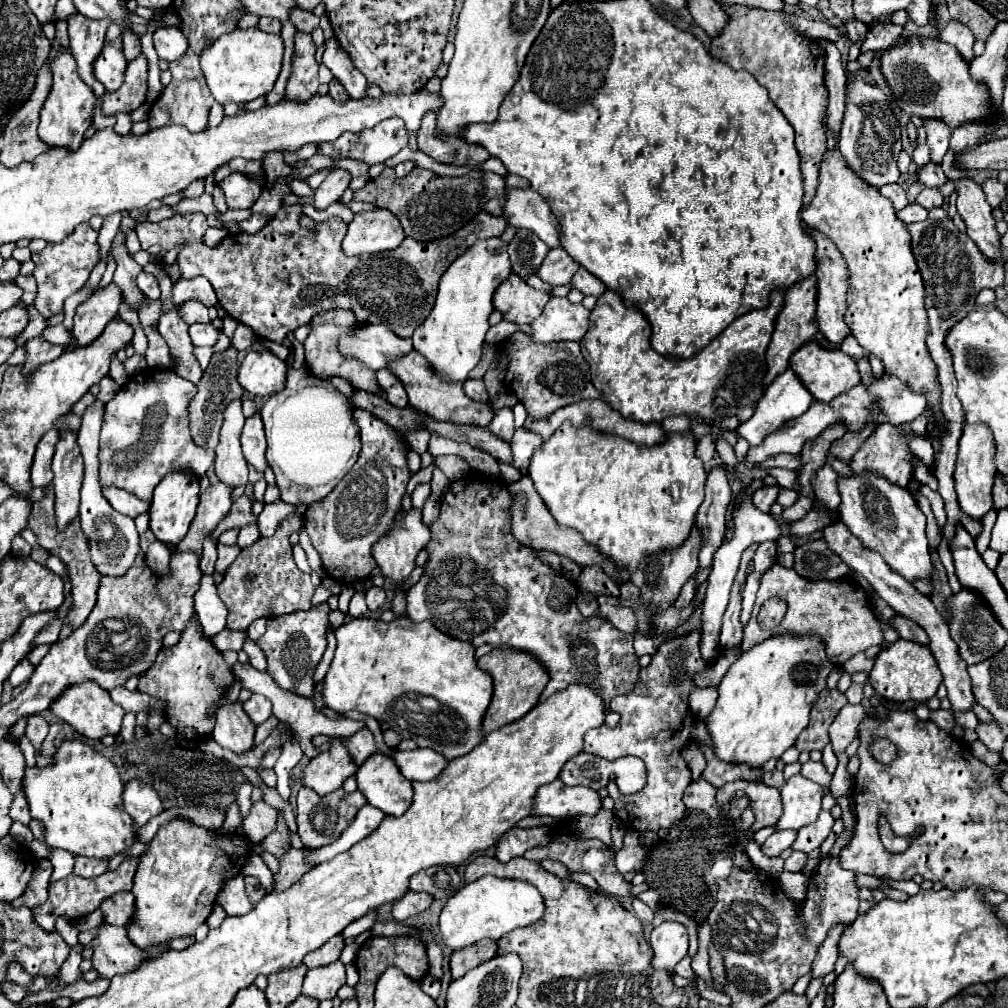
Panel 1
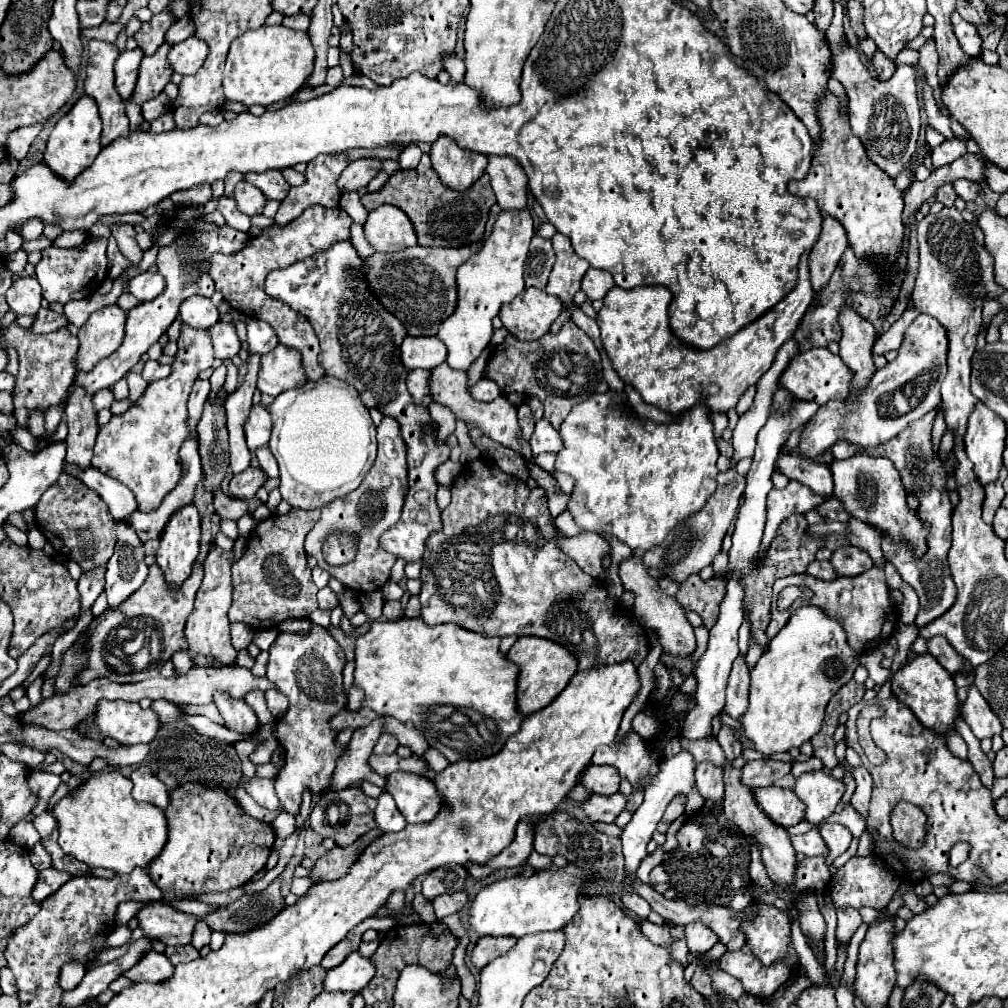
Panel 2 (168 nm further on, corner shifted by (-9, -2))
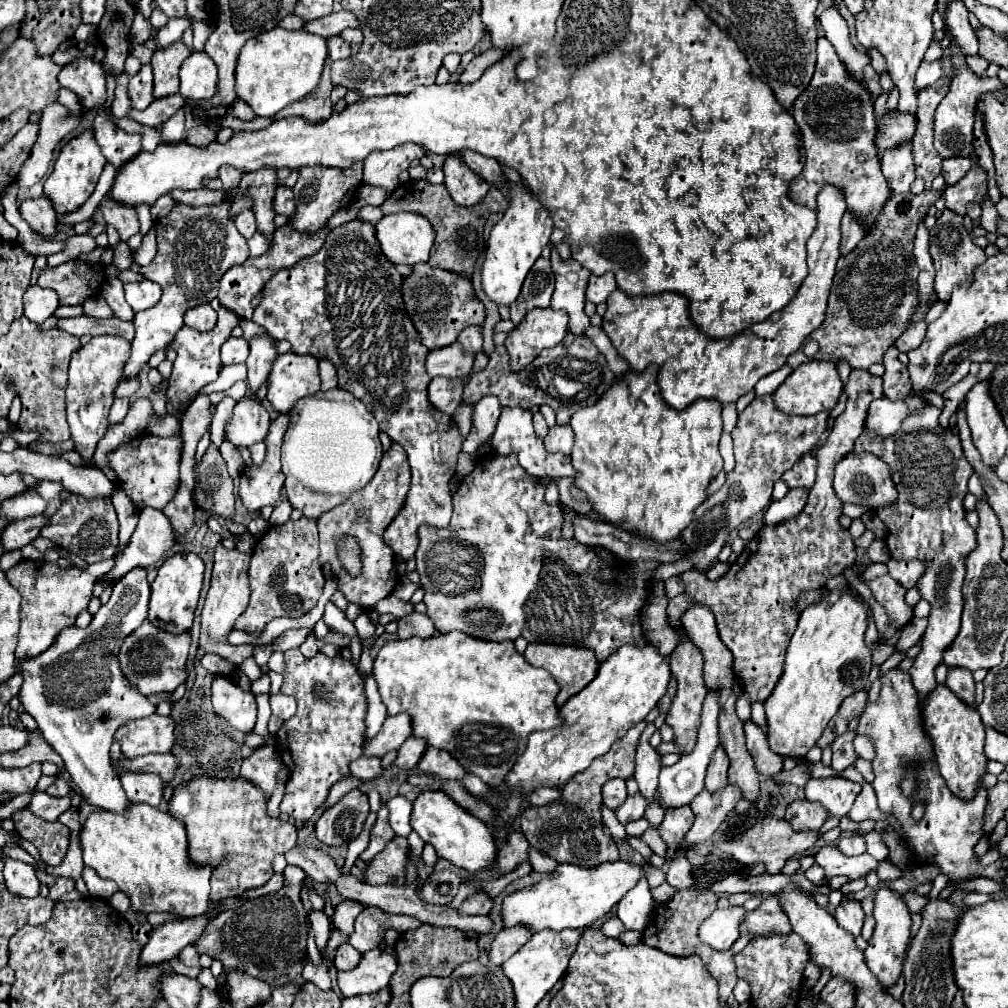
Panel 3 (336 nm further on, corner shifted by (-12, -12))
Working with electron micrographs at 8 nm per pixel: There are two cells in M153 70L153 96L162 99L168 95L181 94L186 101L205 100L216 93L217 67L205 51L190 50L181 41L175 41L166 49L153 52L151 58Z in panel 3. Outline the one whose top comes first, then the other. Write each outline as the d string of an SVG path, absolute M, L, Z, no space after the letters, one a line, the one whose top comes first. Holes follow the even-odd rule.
M175 41L166 49L153 52L151 67L153 70L153 96L162 99L179 93L179 70L182 63L191 54L191 50L181 41Z
M191 50L179 70L179 94L186 101L205 100L216 93L217 67L205 51Z

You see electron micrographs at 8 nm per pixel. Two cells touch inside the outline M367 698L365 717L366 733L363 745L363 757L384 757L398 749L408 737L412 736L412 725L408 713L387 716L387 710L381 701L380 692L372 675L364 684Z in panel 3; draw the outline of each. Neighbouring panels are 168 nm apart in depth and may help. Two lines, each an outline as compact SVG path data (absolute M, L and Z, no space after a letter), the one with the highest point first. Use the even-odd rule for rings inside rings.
M372 675L366 678L364 684L365 695L367 698L367 714L365 717L366 733L365 738L371 738L377 735L382 728L382 724L387 717L387 710L381 701L380 692Z
M408 713L387 716L374 737L367 738L363 745L363 757L384 757L398 749L408 737L412 736L412 725Z

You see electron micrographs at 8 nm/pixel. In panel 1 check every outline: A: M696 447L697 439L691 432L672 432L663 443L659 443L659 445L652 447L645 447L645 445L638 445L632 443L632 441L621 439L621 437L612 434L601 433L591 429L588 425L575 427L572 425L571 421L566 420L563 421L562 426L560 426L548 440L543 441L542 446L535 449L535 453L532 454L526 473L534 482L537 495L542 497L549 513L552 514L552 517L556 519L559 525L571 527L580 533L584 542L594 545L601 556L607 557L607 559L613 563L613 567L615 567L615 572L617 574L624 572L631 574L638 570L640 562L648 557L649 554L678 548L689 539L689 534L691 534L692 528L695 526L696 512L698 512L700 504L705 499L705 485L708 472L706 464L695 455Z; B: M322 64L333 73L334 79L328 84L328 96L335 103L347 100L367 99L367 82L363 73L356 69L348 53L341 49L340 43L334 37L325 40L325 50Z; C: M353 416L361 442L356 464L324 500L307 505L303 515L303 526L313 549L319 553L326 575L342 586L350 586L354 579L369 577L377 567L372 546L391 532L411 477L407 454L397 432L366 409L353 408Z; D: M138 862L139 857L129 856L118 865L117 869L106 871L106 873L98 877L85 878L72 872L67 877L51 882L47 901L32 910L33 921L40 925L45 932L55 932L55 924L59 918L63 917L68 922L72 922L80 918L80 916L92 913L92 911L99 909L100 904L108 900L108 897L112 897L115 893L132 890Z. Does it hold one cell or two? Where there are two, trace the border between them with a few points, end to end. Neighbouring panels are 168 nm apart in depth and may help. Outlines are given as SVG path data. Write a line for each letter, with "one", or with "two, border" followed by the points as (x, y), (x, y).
A: one
B: two, border (334, 78), (344, 87), (351, 98)
C: one
D: one

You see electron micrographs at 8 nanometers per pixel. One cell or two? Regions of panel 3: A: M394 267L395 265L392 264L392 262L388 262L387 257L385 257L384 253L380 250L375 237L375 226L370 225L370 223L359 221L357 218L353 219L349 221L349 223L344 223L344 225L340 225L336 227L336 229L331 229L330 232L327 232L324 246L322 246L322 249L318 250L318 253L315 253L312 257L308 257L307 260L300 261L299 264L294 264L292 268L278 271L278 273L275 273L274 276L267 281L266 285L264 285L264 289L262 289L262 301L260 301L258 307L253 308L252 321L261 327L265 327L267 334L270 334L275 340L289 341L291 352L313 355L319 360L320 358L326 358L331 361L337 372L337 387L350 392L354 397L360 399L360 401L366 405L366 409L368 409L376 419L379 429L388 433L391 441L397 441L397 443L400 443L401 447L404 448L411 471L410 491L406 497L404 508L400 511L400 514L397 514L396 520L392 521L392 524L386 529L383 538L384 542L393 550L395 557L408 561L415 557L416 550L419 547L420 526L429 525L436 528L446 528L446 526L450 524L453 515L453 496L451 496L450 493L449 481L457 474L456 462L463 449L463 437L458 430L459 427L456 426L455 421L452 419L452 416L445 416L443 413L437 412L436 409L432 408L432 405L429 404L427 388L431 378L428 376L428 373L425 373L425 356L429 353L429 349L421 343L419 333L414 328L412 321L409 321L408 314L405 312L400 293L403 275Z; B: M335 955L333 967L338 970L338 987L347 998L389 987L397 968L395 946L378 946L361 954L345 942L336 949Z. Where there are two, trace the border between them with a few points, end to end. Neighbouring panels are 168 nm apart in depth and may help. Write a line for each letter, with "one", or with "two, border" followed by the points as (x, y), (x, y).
A: one
B: two, border (362, 954), (350, 970), (338, 972)

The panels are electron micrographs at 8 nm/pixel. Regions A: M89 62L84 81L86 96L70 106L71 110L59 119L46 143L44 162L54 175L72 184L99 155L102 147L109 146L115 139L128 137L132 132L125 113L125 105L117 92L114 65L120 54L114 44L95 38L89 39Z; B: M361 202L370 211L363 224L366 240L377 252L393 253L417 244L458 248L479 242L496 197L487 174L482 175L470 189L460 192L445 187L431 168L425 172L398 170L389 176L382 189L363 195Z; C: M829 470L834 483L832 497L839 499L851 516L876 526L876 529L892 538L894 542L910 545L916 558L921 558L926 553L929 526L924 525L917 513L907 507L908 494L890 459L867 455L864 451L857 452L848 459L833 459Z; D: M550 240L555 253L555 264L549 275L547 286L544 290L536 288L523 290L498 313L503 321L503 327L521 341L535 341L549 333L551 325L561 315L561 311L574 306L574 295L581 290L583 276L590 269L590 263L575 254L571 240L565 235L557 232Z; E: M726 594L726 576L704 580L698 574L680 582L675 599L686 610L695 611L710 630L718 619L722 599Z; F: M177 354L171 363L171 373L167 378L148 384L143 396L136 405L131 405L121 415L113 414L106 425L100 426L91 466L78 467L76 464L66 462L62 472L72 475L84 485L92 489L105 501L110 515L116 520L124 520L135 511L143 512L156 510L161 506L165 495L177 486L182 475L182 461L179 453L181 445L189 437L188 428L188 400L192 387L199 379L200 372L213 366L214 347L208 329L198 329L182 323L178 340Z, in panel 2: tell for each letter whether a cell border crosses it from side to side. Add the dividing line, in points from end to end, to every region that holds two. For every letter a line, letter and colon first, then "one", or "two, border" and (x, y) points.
A: two, border (86, 96), (88, 95), (97, 107), (101, 120), (99, 142), (102, 146)
B: two, border (370, 211), (386, 203), (398, 206), (412, 222), (418, 243)
C: one
D: two, border (543, 290), (548, 294), (555, 295), (565, 307)
E: one
F: two, border (91, 466), (121, 482), (135, 497), (138, 509)

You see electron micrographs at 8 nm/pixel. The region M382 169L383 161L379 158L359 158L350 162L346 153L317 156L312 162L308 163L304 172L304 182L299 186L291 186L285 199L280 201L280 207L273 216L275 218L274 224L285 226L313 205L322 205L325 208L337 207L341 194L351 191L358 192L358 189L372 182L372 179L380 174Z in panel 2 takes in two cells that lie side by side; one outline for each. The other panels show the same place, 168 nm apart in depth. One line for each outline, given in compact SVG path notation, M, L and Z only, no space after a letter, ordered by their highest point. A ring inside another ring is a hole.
M346 153L336 155L321 155L309 162L304 172L304 182L299 186L291 186L285 199L280 201L280 207L273 216L277 226L285 226L287 223L301 216L305 209L313 205L322 205L325 208L334 208L339 205L341 192L338 188L338 180L341 172L349 165L349 158Z
M359 158L349 162L349 165L341 172L338 180L339 191L356 191L372 182L372 179L380 174L383 169L383 161L379 158Z

